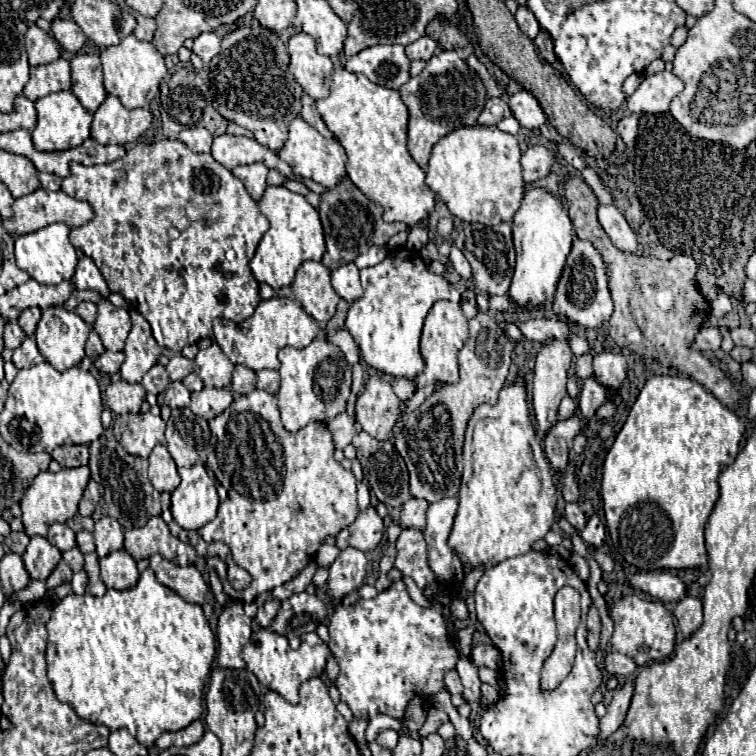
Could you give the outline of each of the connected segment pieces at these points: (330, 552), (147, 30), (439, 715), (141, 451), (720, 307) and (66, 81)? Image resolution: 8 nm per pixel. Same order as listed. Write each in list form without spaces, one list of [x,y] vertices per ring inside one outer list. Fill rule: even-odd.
[[[322,544],[322,546],[320,546],[320,550],[318,550],[318,554],[316,554],[316,564],[318,564],[318,566],[328,568],[328,566],[336,560],[336,556],[338,556],[338,554],[340,554],[340,550],[338,550],[336,546]]]
[[[132,12],[132,16],[136,18],[136,28],[134,28],[134,36],[142,42],[150,42],[156,30],[156,22],[152,18],[144,18],[138,12]]]
[[[430,708],[430,710],[428,710],[428,718],[426,718],[426,722],[424,722],[422,730],[418,732],[420,738],[424,738],[424,736],[436,732],[444,722],[446,722],[446,712],[444,712],[444,710],[438,710],[438,708]]]
[[[150,412],[146,414],[122,414],[116,416],[112,424],[116,440],[122,448],[140,458],[148,458],[156,444],[164,444],[164,430],[166,424],[160,416]]]
[[[716,288],[716,298],[710,302],[710,310],[712,310],[712,314],[714,316],[724,316],[726,312],[730,312],[732,310],[732,302],[730,302],[730,296],[726,296],[726,294],[722,294],[722,290],[718,290]]]
[[[58,58],[52,64],[42,64],[30,68],[30,82],[24,86],[24,96],[32,102],[44,98],[52,92],[70,90],[70,64],[64,58]]]

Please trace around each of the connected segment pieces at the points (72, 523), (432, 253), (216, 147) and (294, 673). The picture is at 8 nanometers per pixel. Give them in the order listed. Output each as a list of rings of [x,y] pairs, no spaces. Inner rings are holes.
[[[74,516],[74,518],[70,518],[70,520],[66,520],[66,526],[70,528],[70,530],[74,530],[74,532],[80,532],[80,530],[88,530],[88,532],[92,532],[94,530],[94,520],[92,518],[84,518],[84,516]]]
[[[428,242],[422,249],[419,251],[422,259],[426,264],[426,260],[430,258],[432,261],[439,261],[444,265],[448,263],[448,257],[441,256],[438,253],[437,247],[433,242]]]
[[[230,134],[216,136],[214,144],[212,144],[212,156],[228,170],[232,170],[234,166],[240,166],[240,164],[262,162],[266,168],[280,170],[280,174],[284,174],[286,178],[296,178],[296,176],[292,176],[288,164],[284,164],[276,156],[276,152],[272,152],[272,150],[260,146],[256,140],[250,140],[244,136],[230,136]]]
[[[260,628],[254,632],[250,642],[244,646],[242,658],[246,662],[246,668],[256,674],[260,684],[278,692],[290,704],[296,704],[300,684],[314,676],[324,674],[326,662],[330,658],[330,648],[318,638],[316,632],[306,633],[296,638],[287,638],[287,636],[276,636],[276,632],[270,632],[266,628]]]

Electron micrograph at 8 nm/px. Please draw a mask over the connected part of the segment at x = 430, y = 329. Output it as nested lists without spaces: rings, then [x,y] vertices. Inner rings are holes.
[[[438,300],[434,302],[432,310],[426,316],[424,322],[424,330],[422,330],[422,356],[426,362],[424,372],[414,378],[416,384],[432,384],[436,380],[440,382],[456,382],[458,380],[458,352],[464,346],[464,342],[468,340],[468,320],[462,314],[462,308],[458,302],[450,302],[450,300]]]

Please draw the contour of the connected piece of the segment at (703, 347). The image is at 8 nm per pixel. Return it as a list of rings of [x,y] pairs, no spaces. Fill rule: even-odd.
[[[710,326],[710,328],[702,328],[702,330],[694,336],[692,348],[694,348],[694,350],[700,350],[700,352],[708,352],[708,350],[716,352],[716,350],[720,348],[720,342],[722,342],[722,336],[720,336],[718,328],[716,328],[716,326]]]

